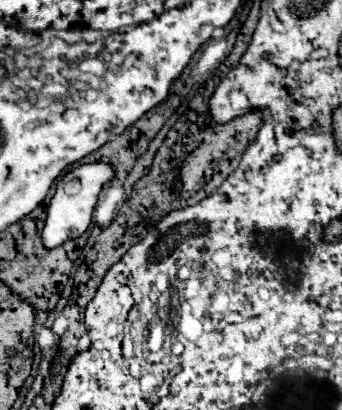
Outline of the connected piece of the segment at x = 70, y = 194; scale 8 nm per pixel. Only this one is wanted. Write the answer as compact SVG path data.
M102 162L82 164L74 170L70 170L66 176L62 176L62 180L56 186L56 194L50 200L50 206L48 206L48 212L46 212L46 224L44 224L44 230L42 230L42 246L46 250L54 250L60 244L64 244L66 240L78 238L88 230L98 194L102 190L102 186L106 182L110 182L112 178L114 178L112 166L102 164Z

